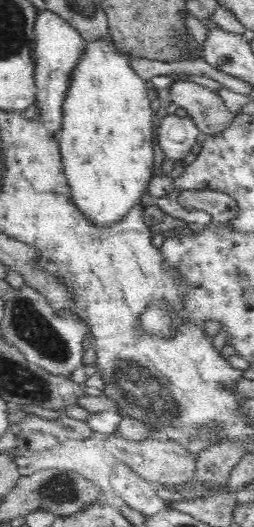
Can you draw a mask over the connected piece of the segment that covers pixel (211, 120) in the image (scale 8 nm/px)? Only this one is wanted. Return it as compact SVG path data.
M182 78L172 82L169 94L172 102L186 110L199 133L208 137L220 136L236 120L237 114L230 112L222 98L208 87Z

